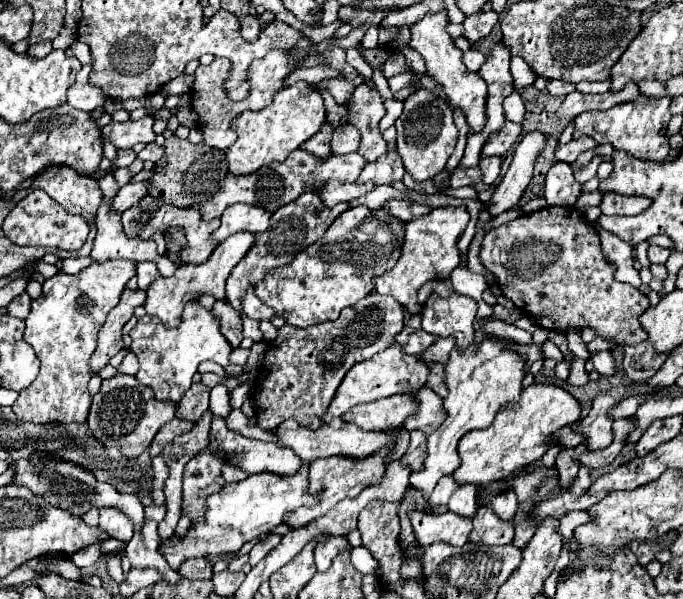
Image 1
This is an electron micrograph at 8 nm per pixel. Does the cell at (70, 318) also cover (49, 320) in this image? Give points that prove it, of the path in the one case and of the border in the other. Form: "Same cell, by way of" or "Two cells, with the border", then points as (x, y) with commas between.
Same cell, by way of (59, 320)

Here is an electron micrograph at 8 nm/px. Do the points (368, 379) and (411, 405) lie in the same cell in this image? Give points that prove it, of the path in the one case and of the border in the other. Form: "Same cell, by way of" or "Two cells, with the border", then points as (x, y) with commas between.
Two cells, with the border (342, 417), (346, 412), (359, 405), (369, 404), (374, 402), (374, 400), (381, 400), (398, 394), (413, 393)

